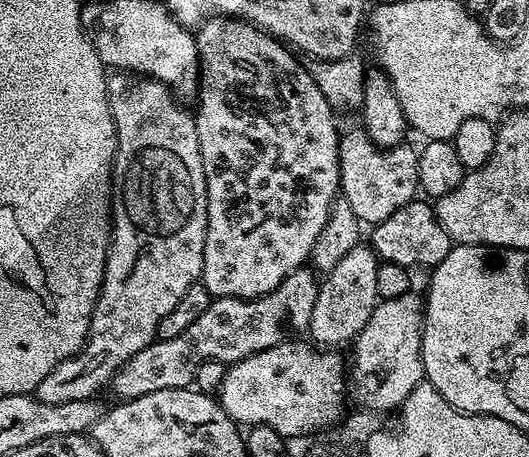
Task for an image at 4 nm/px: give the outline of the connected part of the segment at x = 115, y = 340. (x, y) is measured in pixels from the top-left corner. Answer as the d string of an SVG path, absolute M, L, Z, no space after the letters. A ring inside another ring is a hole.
M117 71L106 80L107 99L111 107L113 122L117 128L117 156L113 159L113 208L111 210L111 240L109 243L109 255L105 260L105 275L101 284L101 294L97 297L97 306L93 309L93 318L89 324L89 338L85 345L74 357L68 357L63 363L59 363L39 383L35 396L43 403L61 404L72 400L87 400L96 398L101 388L108 386L116 375L133 355L139 355L143 347L147 347L157 340L157 328L163 319L163 315L171 315L175 303L187 295L191 286L198 284L201 268L203 267L203 247L207 235L207 191L205 190L205 172L203 171L203 159L199 155L199 135L197 134L197 122L194 114L184 109L182 102L175 96L173 90L168 89L162 81L153 77L143 77L128 71Z

